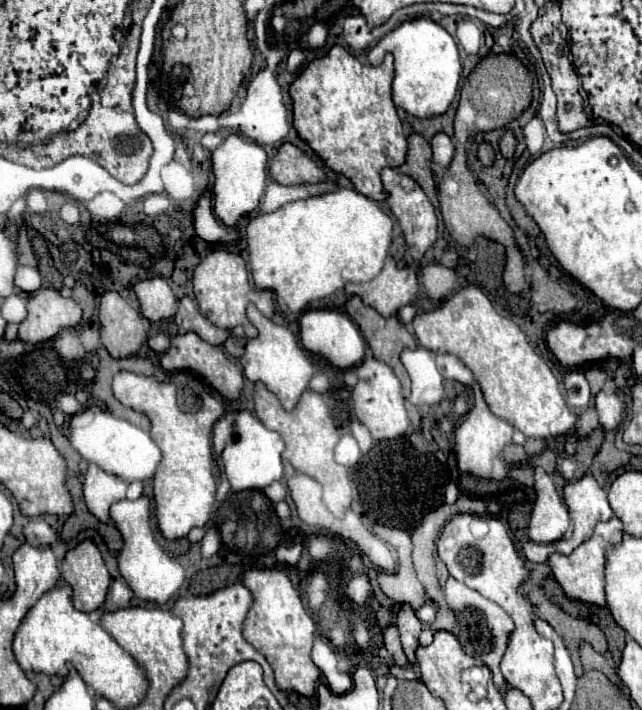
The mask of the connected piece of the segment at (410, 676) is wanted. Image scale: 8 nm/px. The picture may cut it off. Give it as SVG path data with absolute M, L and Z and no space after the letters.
M393 666L391 668L391 674L399 680L419 680L419 674L413 670L413 668L399 668L399 666Z

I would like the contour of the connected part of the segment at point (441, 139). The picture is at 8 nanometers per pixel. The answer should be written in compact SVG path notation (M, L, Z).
M435 134L431 138L431 148L433 148L433 162L441 164L441 166L449 166L451 160L453 160L453 154L455 154L455 148L453 148L453 142L447 134Z

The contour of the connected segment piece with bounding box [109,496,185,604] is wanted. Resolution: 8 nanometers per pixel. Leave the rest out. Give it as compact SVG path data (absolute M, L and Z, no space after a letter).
M141 496L135 502L129 500L119 500L113 504L109 510L109 518L115 524L115 528L121 532L123 538L123 548L117 556L119 564L119 574L125 578L133 594L141 600L151 600L157 604L165 604L183 584L185 580L185 570L177 560L167 556L163 548L155 542L151 526L149 526L149 500Z

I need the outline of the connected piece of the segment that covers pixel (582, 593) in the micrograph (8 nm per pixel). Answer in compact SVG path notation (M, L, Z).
M613 516L607 522L599 522L595 526L595 534L587 542L577 546L569 556L561 556L557 552L549 556L549 566L553 570L555 580L561 584L561 588L571 600L581 600L601 608L605 606L605 550L613 544L619 544L623 540L623 534L625 532L621 520Z

